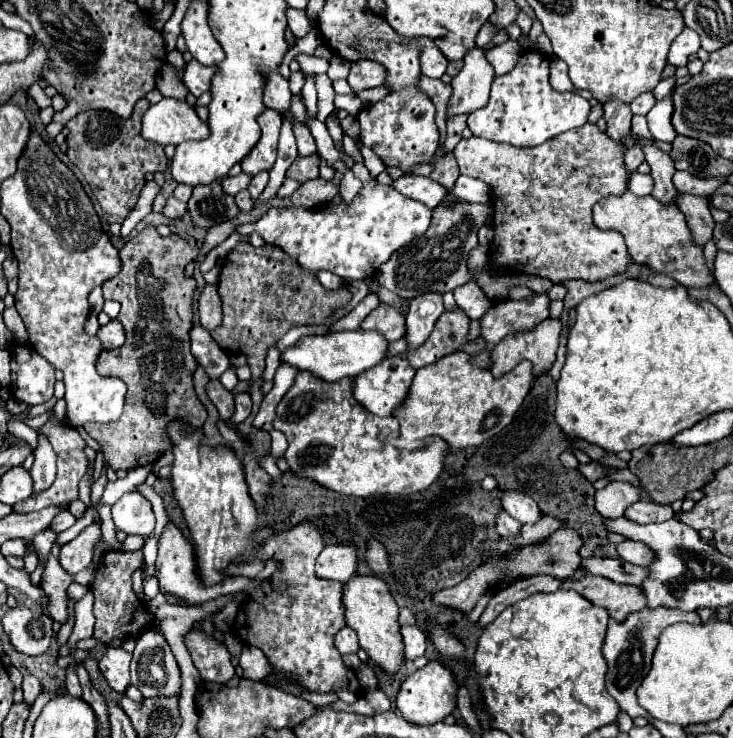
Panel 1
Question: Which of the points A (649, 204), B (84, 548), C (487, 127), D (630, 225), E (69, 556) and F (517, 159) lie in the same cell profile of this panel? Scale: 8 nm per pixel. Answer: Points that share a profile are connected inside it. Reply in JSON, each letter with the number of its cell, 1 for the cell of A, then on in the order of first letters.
{"A":1,"B":2,"C":3,"D":1,"E":2,"F":4}

